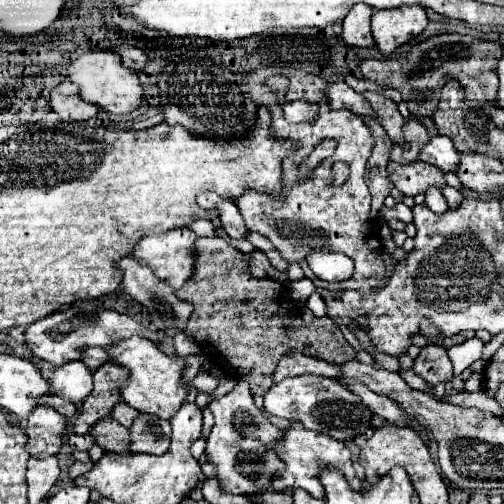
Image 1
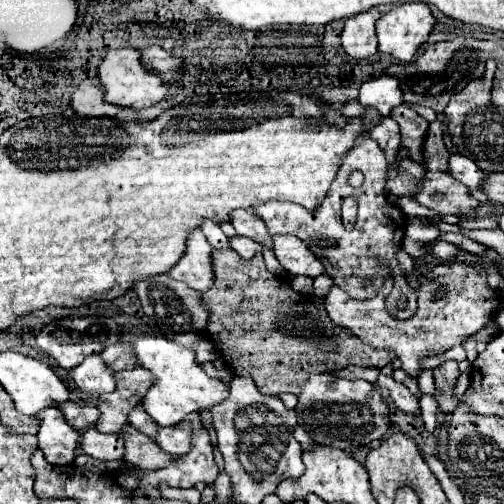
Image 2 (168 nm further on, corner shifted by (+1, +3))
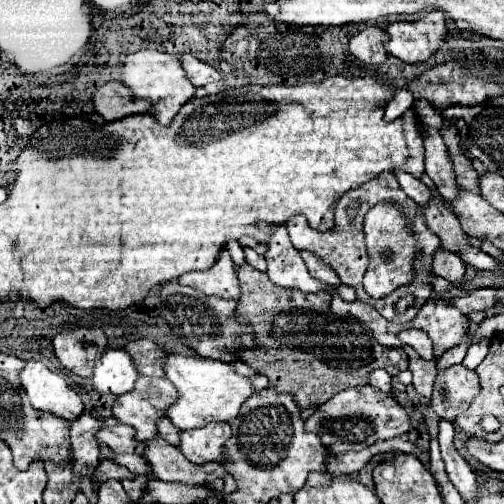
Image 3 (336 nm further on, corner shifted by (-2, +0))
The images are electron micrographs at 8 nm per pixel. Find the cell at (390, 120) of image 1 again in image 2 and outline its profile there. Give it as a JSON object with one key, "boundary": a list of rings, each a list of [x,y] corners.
{"boundary":[[[406,106],[392,108],[390,116],[400,126],[400,146],[408,150],[408,156],[412,160],[420,162],[420,142],[424,140],[424,134],[428,132],[428,122]]]}

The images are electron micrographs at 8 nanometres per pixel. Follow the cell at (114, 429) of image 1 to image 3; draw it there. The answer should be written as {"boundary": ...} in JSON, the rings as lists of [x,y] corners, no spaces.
{"boundary":[[[159,437],[149,441],[143,457],[151,463],[153,473],[161,481],[209,487],[215,479],[223,479],[227,475],[225,467],[219,463],[191,465],[191,461],[187,461],[177,447],[169,445],[167,441],[163,441]]]}

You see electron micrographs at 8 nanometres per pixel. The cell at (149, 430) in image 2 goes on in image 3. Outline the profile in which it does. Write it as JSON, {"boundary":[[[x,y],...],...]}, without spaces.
{"boundary":[[[163,417],[157,427],[159,427],[159,437],[163,437],[167,443],[171,443],[171,445],[175,445],[175,447],[179,445],[179,433],[181,433],[181,431],[179,431],[167,417]]]}

